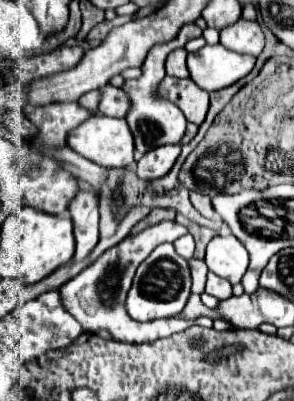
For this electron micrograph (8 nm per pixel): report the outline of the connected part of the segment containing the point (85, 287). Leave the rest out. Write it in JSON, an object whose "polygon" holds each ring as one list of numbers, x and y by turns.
{"polygon":[[164,220,158,222,156,226,150,226,148,230,142,230,138,234,132,234,124,238,120,244,108,248,96,262,92,262,88,268,84,268,78,276,68,280,64,286,60,286,60,296,64,308,82,324,86,332,96,332,96,330,108,330,114,340,118,342,130,342,130,344,142,344,142,342,152,342,164,336,172,336,176,332,182,332,198,320,188,320,188,318,168,318,168,320,156,320,156,322,136,322,128,316,124,310,124,298,132,286,132,278,140,262,162,242,174,242,180,238,184,232,188,232,182,224,174,220]]}

